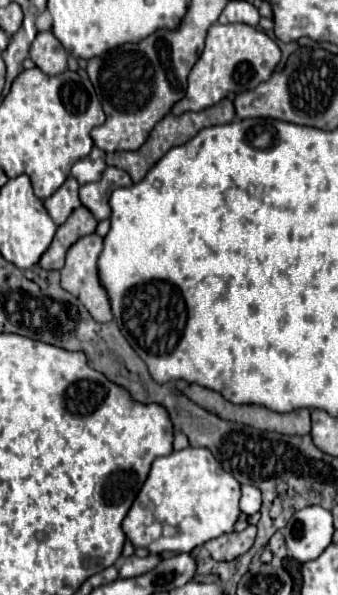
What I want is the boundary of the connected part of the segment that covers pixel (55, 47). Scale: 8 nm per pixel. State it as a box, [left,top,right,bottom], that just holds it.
[30,31,66,75]

